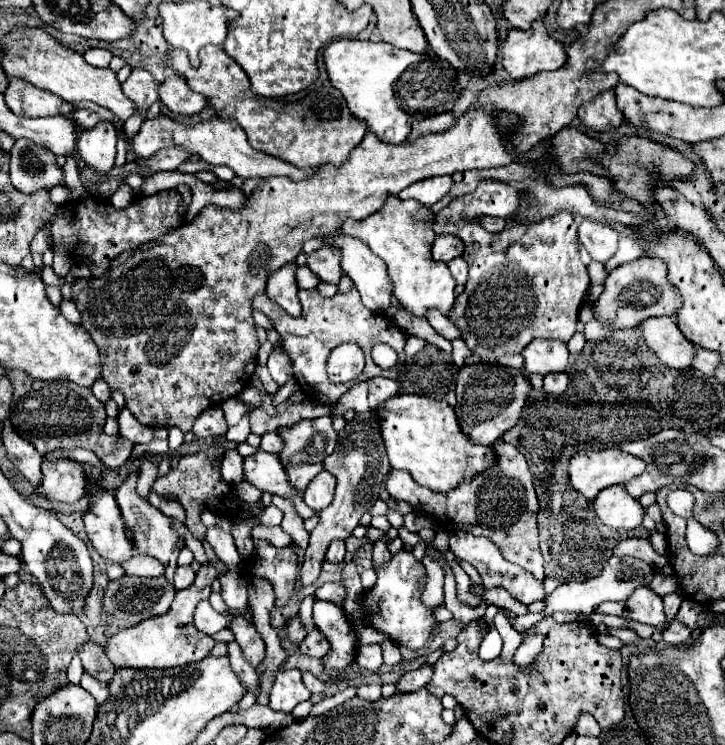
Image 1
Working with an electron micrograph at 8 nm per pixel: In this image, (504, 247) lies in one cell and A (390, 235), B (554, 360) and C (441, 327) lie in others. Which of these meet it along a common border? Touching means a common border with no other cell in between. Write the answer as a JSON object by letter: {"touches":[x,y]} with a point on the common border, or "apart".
{"A":{"touches":[434,224]},"B":{"touches":[543,338]},"C":{"touches":[454,325]}}

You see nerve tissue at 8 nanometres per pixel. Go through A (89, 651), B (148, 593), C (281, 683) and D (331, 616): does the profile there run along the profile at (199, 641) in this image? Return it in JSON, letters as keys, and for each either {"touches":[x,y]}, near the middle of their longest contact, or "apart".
{"A":{"touches":[108,658]},"B":{"touches":[155,615]},"C":"apart","D":"apart"}

